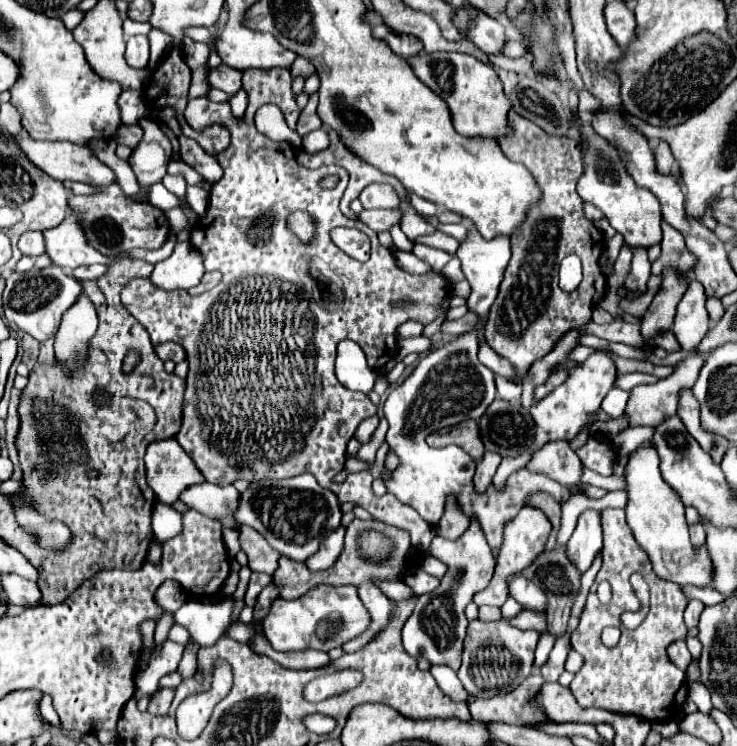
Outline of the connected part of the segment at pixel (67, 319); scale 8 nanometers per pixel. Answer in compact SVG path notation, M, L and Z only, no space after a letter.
M81 294L77 302L63 314L63 322L55 336L55 358L73 366L85 358L87 342L97 330L97 312L93 302Z

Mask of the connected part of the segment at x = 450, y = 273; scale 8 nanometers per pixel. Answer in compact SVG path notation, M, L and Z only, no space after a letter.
M453 256L451 258L451 262L443 268L443 276L445 278L449 278L451 282L459 282L459 280L463 280L465 276L463 276L463 272L461 272L461 262L459 262L459 258L457 256Z

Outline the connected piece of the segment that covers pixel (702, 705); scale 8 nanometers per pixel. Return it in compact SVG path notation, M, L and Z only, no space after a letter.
M694 682L688 683L689 698L699 706L699 710L703 714L709 714L713 710L713 704L711 704L711 698L709 698L709 690L703 686L703 683Z

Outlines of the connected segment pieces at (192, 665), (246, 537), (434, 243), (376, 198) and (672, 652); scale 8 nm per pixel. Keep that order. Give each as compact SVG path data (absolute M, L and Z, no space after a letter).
M193 640L185 644L185 654L183 654L183 658L177 666L177 672L181 674L181 680L187 680L195 674L195 670L197 670L197 662L195 662L197 660L197 650L199 650L199 646Z
M241 526L239 534L241 534L239 536L241 548L249 556L251 572L263 572L263 574L273 576L277 566L279 566L281 554L275 548L271 548L269 542L263 538L263 534L259 534L251 526Z
M437 230L435 234L429 234L429 236L423 236L423 238L417 238L415 244L427 244L427 246L431 246L431 248L439 248L439 250L445 250L445 252L449 252L449 254L455 254L457 248L459 248L459 244L457 244L451 236L439 232L439 230Z
M369 184L361 194L359 200L363 208L397 208L399 198L389 184Z
M677 640L677 642L673 642L673 644L667 648L667 652L669 652L669 658L671 658L671 662L673 662L675 666L679 666L681 670L685 670L685 668L689 666L689 662L691 662L691 654L689 654L689 650L687 650L687 644L685 644L683 640Z

